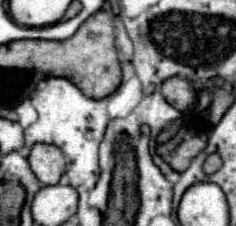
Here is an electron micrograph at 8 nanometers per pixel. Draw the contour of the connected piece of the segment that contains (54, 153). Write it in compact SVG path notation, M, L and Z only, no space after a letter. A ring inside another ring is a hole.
M34 144L32 152L28 156L30 168L36 174L36 178L48 186L48 184L58 184L60 176L66 170L66 160L60 148L52 144Z

